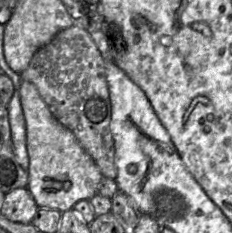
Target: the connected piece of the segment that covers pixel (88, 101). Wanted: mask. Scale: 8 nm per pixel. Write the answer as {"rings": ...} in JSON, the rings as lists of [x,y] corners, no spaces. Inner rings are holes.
{"rings":[[[74,24],[39,48],[21,76],[35,85],[53,115],[74,133],[102,175],[116,179],[115,144],[110,126],[112,105],[105,61],[89,31]]]}

